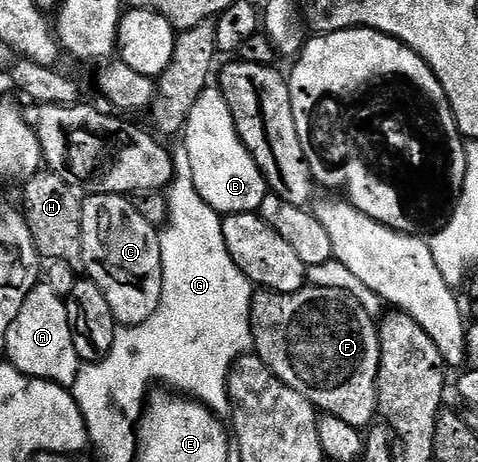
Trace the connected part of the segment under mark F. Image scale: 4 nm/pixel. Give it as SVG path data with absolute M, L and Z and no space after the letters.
M323 287L320 288L319 295L321 295L321 343L317 343L317 319L309 312L313 307L313 303L305 296L305 293L280 295L278 291L267 291L264 289L254 290L251 309L249 310L249 324L253 330L252 350L267 365L267 369L271 369L271 373L275 373L275 377L279 377L279 381L283 381L283 385L287 385L291 389L295 389L295 393L307 397L307 401L313 404L318 412L339 417L339 421L347 421L347 425L358 429L368 428L379 415L377 409L377 378L379 377L381 342L377 336L378 324L375 322L374 316L368 315L346 291L341 291L337 287Z

